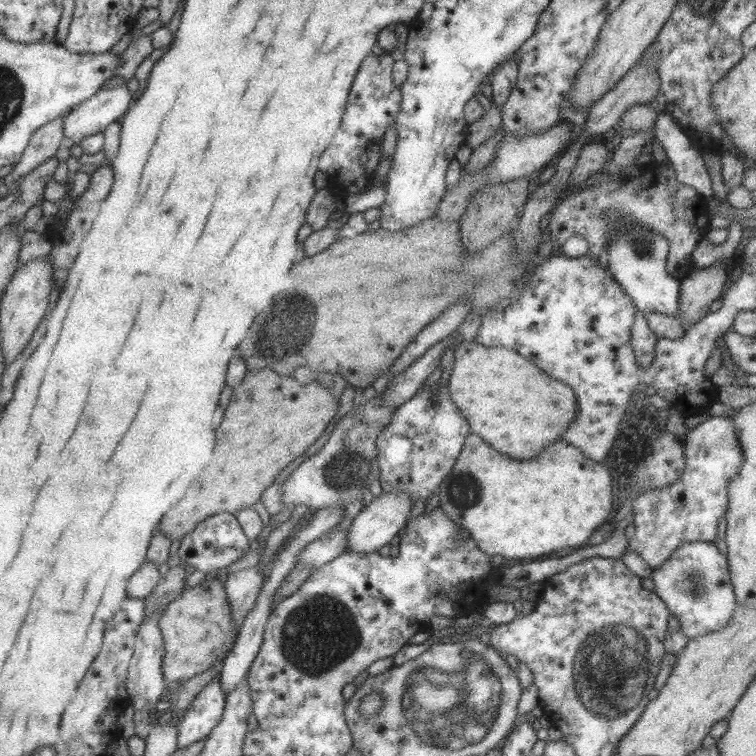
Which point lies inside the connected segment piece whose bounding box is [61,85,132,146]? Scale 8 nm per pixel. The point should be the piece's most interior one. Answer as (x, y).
(91, 116)

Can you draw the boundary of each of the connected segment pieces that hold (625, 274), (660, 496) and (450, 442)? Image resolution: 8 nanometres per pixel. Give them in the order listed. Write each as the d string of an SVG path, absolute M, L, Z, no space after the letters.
M615 226L609 232L609 242L603 248L602 262L636 309L645 314L659 312L677 319L680 280L669 276L666 270L668 240L663 234L651 232L645 226Z
M713 416L681 436L684 468L679 479L666 488L649 490L632 500L634 532L628 548L651 570L659 568L680 544L709 542L716 537L717 522L727 511L727 486L739 472L744 455L729 417Z
M447 383L421 386L407 402L398 406L389 424L375 442L378 480L383 492L405 492L412 500L429 499L455 465L465 438L470 434L463 413L451 402Z

